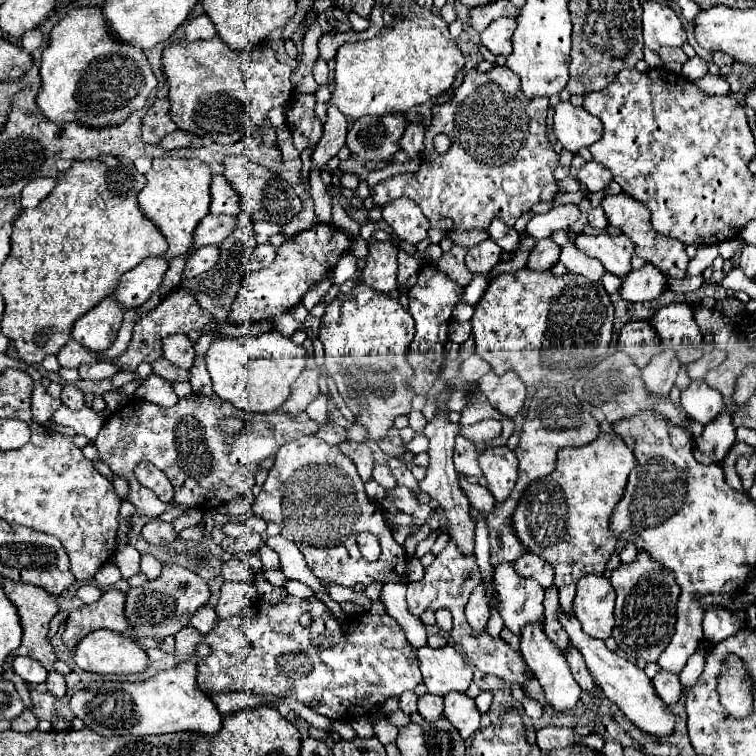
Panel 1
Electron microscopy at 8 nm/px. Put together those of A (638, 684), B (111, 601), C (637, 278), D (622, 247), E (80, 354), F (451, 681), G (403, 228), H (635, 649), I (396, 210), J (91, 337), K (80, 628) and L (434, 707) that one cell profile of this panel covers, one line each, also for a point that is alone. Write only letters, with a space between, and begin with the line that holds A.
A
B K
C
D
E
F
G I
H
J
L

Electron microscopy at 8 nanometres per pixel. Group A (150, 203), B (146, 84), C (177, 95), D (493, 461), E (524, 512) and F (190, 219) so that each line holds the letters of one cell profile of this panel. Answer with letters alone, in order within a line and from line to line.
A F
B
C
D
E

